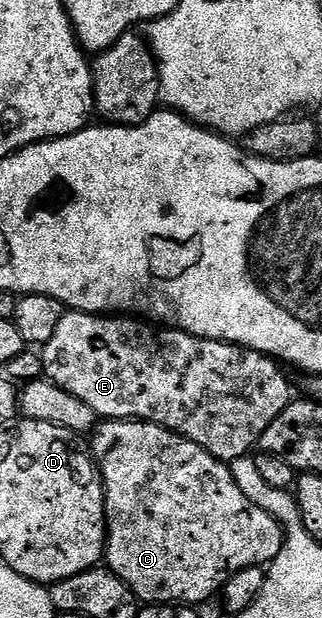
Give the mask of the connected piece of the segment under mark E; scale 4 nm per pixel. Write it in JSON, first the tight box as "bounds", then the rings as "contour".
{"bounds":[40,310,292,465],"contour":[[[67,310],[60,317],[60,325],[56,325],[56,333],[52,333],[52,341],[48,341],[41,348],[40,354],[45,378],[55,383],[60,389],[72,393],[72,397],[80,397],[80,401],[84,401],[84,405],[88,405],[88,409],[92,409],[95,416],[106,421],[132,419],[144,423],[155,423],[164,429],[183,435],[185,439],[200,445],[212,457],[222,460],[227,465],[233,459],[247,458],[257,448],[264,431],[280,417],[284,409],[292,402],[290,383],[286,380],[285,373],[281,371],[283,368],[269,355],[250,351],[246,347],[238,347],[235,343],[221,343],[215,339],[198,339],[186,331],[163,329],[161,326],[151,325],[149,322],[139,321],[134,317],[107,317],[106,315],[92,315],[89,311]]]}

